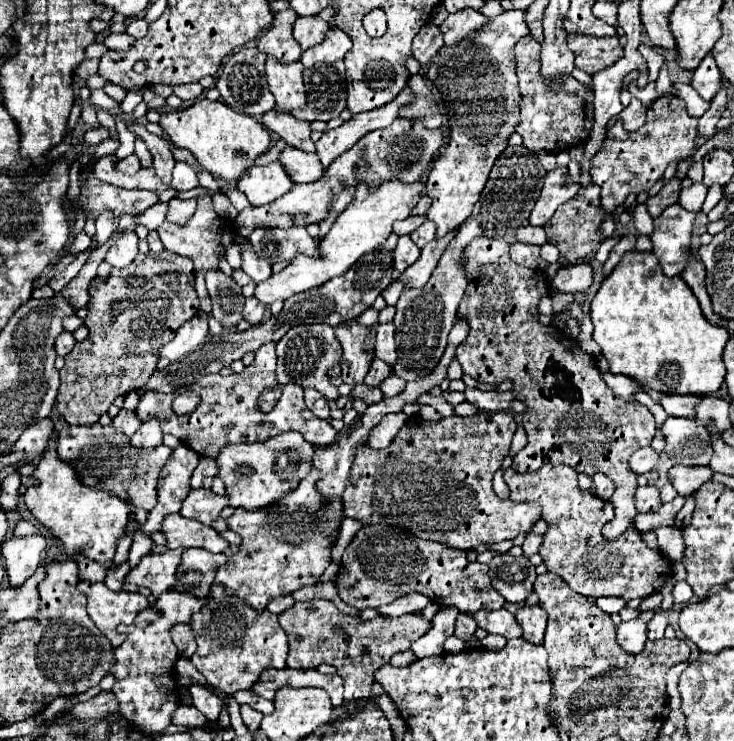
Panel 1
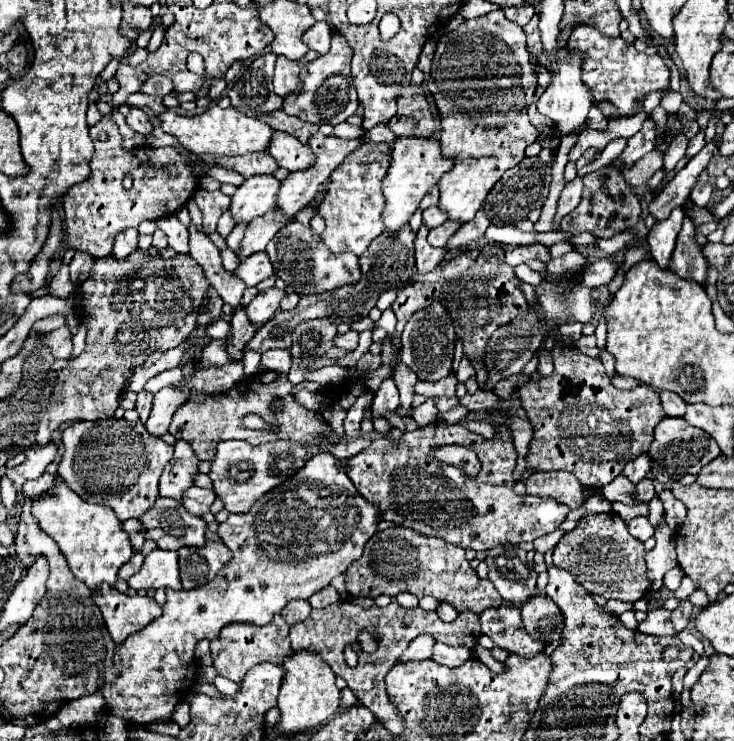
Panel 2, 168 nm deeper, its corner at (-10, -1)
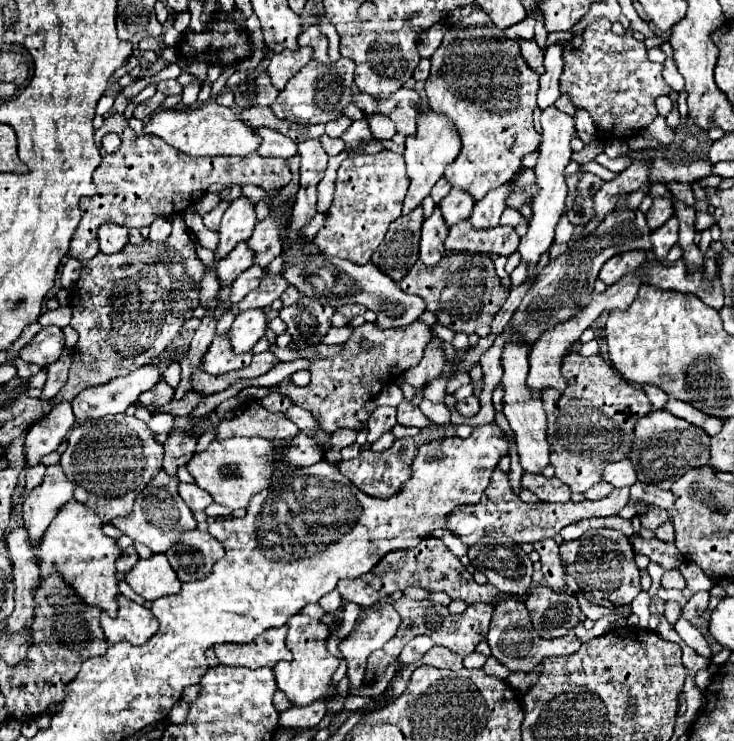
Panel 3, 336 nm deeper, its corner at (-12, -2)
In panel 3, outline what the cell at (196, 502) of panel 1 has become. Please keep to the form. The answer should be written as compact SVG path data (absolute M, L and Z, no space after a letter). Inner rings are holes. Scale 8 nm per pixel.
M180 484L178 492L192 512L202 512L208 504L212 504L212 496L208 496L208 492L200 490L196 484Z

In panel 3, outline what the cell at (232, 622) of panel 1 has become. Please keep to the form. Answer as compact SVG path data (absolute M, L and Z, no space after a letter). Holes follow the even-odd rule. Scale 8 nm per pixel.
M286 626L272 628L256 636L248 644L216 644L214 652L224 666L246 666L246 668L274 668L280 660L290 658L290 650L284 644Z

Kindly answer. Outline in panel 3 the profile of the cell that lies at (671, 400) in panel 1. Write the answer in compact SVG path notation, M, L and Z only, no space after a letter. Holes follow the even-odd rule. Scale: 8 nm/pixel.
M644 386L644 392L648 394L648 398L656 410L664 410L664 406L668 402L668 394L664 394L664 390L660 390L658 386Z

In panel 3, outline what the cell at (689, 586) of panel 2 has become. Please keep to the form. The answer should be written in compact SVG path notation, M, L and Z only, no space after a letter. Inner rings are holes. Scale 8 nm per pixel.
M684 561L679 566L679 570L685 578L686 587L694 593L701 590L710 591L714 586L714 582L704 574L699 566L692 562Z

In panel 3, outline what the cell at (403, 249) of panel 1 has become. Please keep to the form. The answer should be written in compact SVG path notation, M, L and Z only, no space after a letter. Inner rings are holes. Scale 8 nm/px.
M436 208L430 218L422 224L422 242L420 242L420 260L426 266L434 266L444 256L444 238L448 236L448 226L444 226L444 218L440 218L440 210Z

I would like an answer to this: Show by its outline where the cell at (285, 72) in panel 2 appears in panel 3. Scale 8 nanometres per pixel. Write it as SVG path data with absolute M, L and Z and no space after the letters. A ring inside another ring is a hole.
M300 48L296 52L284 50L280 54L272 54L268 64L268 74L272 78L272 84L278 90L284 90L286 82L312 60L312 52L314 52L312 48Z

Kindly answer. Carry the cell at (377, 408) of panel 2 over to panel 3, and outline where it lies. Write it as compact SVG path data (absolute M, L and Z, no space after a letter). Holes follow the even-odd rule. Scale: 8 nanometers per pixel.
M378 406L366 422L368 426L368 444L376 442L386 430L396 426L396 408L392 406Z

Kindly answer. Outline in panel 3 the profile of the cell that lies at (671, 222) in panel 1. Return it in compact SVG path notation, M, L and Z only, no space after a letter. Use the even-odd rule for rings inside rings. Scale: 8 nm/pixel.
M672 216L664 226L660 226L658 230L652 230L650 242L652 242L652 252L658 260L664 260L670 249L677 243L678 224L680 224L678 218Z

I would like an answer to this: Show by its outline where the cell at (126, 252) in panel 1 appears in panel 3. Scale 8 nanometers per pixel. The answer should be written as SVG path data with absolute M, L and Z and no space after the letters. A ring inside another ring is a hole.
M108 222L100 226L98 238L100 238L100 250L104 254L114 254L114 252L120 252L128 244L128 228Z

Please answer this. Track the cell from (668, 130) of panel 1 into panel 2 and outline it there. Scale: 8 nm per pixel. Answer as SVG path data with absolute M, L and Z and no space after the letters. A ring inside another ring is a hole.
M656 149L646 153L640 161L636 161L634 167L624 169L624 179L630 187L640 187L644 185L658 169L662 169L662 153L658 153Z

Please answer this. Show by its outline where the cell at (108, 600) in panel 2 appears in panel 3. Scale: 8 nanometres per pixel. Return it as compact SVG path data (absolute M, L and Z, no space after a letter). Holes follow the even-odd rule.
M122 594L118 596L118 616L110 618L108 614L102 614L100 624L110 644L126 640L134 646L140 646L148 638L152 638L160 626L150 608L136 604Z

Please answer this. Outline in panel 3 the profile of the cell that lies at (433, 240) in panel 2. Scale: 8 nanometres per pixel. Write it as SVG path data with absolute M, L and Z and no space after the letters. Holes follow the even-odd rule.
M468 220L450 228L444 242L446 250L454 252L482 252L488 256L510 256L516 252L520 236L512 226L496 226L492 230L474 230Z

